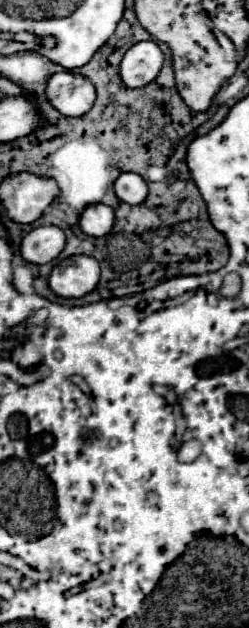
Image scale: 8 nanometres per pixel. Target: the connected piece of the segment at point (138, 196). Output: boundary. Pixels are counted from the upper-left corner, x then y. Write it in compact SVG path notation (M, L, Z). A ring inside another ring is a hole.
M122 173L114 183L114 191L120 201L130 205L138 205L148 197L148 185L138 173Z

